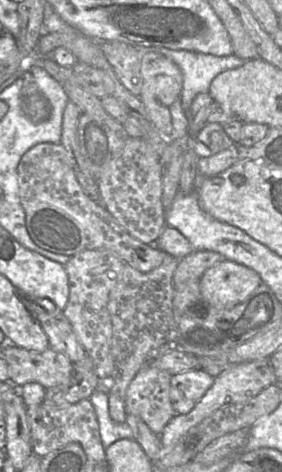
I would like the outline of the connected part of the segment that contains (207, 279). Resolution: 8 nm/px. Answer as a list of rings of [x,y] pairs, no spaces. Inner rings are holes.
[[[222,260],[200,277],[200,290],[212,305],[230,307],[243,301],[262,283],[260,275],[253,269]]]

